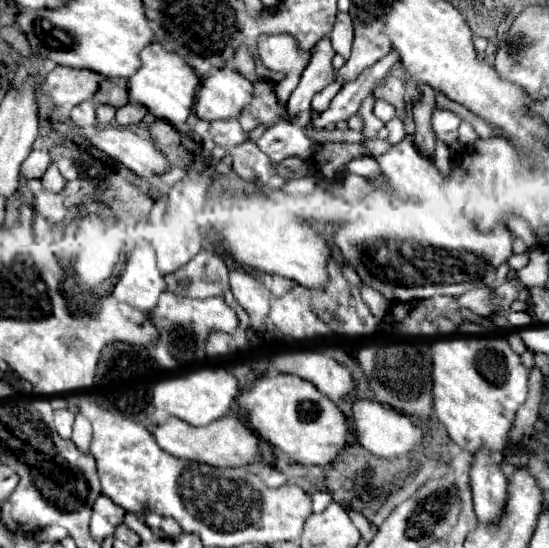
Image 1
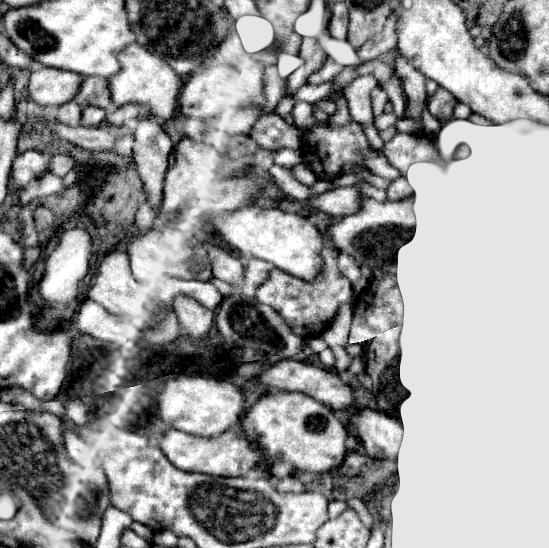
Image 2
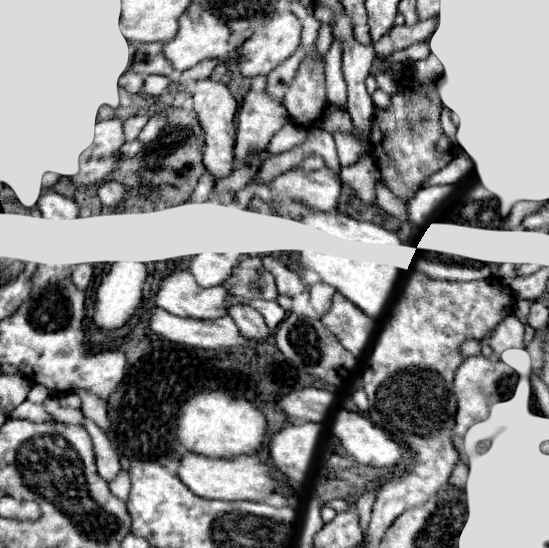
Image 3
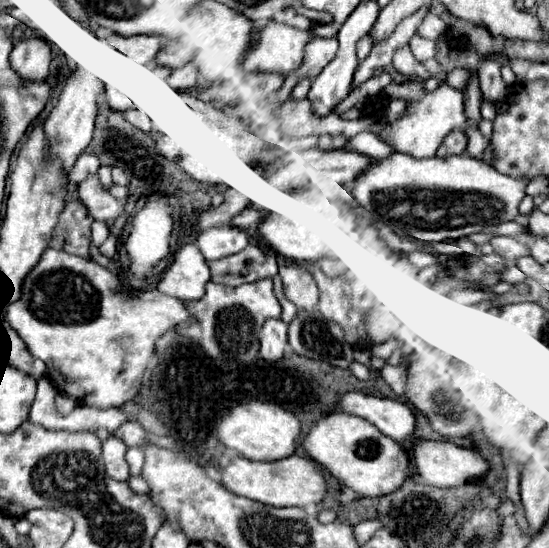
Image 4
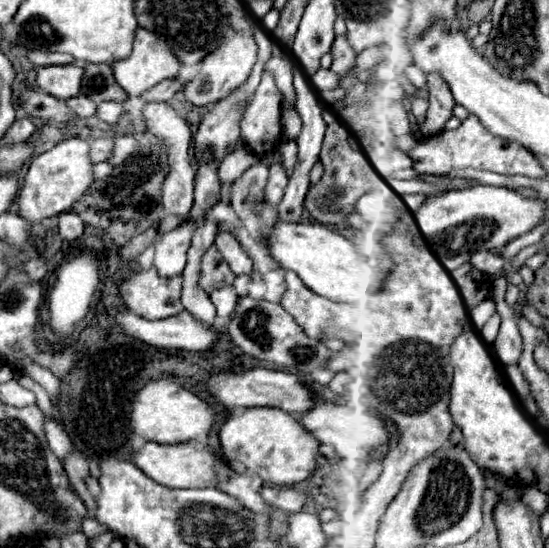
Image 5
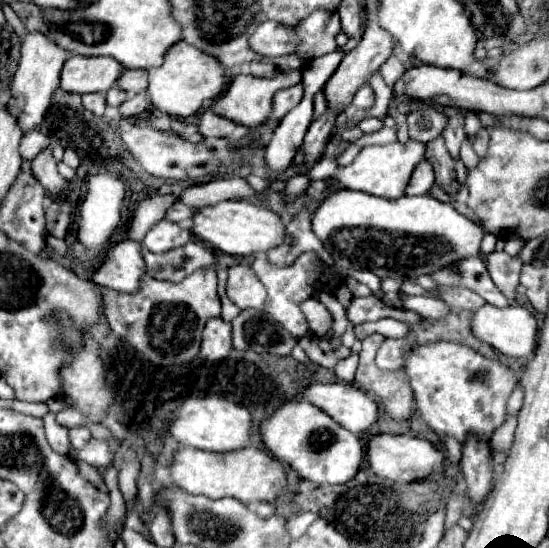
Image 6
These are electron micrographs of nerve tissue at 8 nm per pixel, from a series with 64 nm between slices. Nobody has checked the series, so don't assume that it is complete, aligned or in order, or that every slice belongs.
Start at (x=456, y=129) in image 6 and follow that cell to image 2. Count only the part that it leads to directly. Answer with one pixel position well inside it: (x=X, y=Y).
(x=442, y=105)

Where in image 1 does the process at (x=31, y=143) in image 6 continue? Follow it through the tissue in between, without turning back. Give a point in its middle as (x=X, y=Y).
(x=35, y=168)

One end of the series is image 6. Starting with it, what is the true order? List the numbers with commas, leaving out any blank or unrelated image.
6, 4, 1, 2, 3, 5

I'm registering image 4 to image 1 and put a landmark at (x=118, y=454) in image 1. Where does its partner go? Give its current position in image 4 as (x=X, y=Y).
(x=174, y=492)

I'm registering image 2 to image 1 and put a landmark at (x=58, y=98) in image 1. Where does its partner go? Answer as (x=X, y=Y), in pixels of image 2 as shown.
(x=47, y=98)

